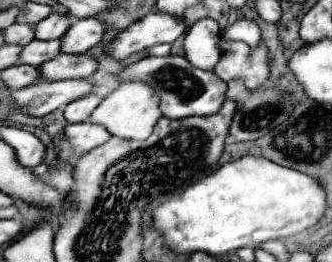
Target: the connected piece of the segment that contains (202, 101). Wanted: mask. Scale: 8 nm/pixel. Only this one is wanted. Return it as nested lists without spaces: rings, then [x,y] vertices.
[[[146,56],[134,64],[128,64],[118,74],[120,82],[146,82],[152,86],[154,94],[160,98],[160,110],[166,118],[186,118],[186,116],[210,116],[216,114],[226,98],[226,82],[222,82],[216,74],[194,68],[186,62],[184,56]]]

